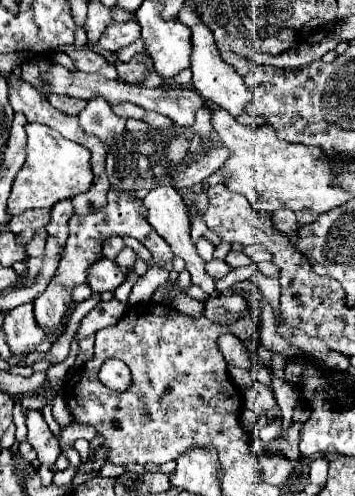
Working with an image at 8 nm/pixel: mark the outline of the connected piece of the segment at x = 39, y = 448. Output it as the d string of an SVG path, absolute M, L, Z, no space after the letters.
M30 409L26 413L26 423L28 423L28 443L36 449L38 461L42 465L54 465L62 451L58 447L58 439L52 435L52 431L46 425L42 411Z

